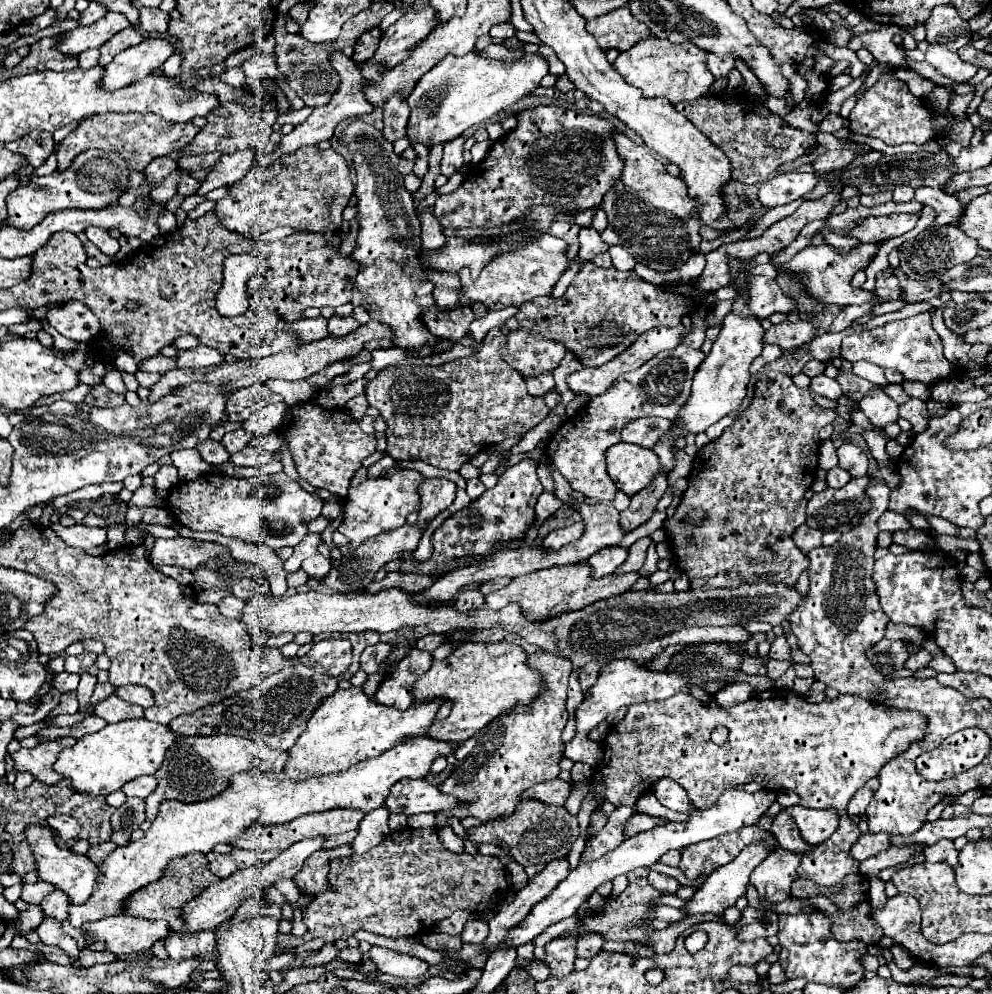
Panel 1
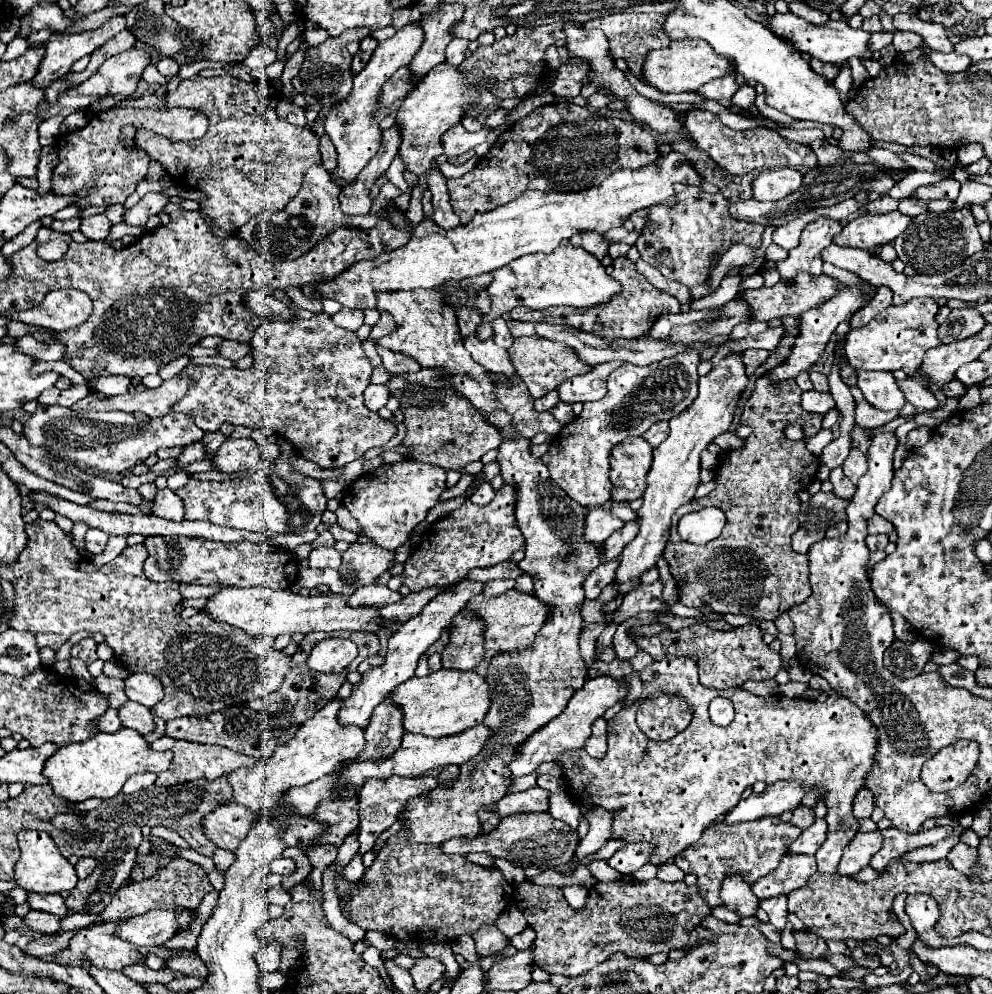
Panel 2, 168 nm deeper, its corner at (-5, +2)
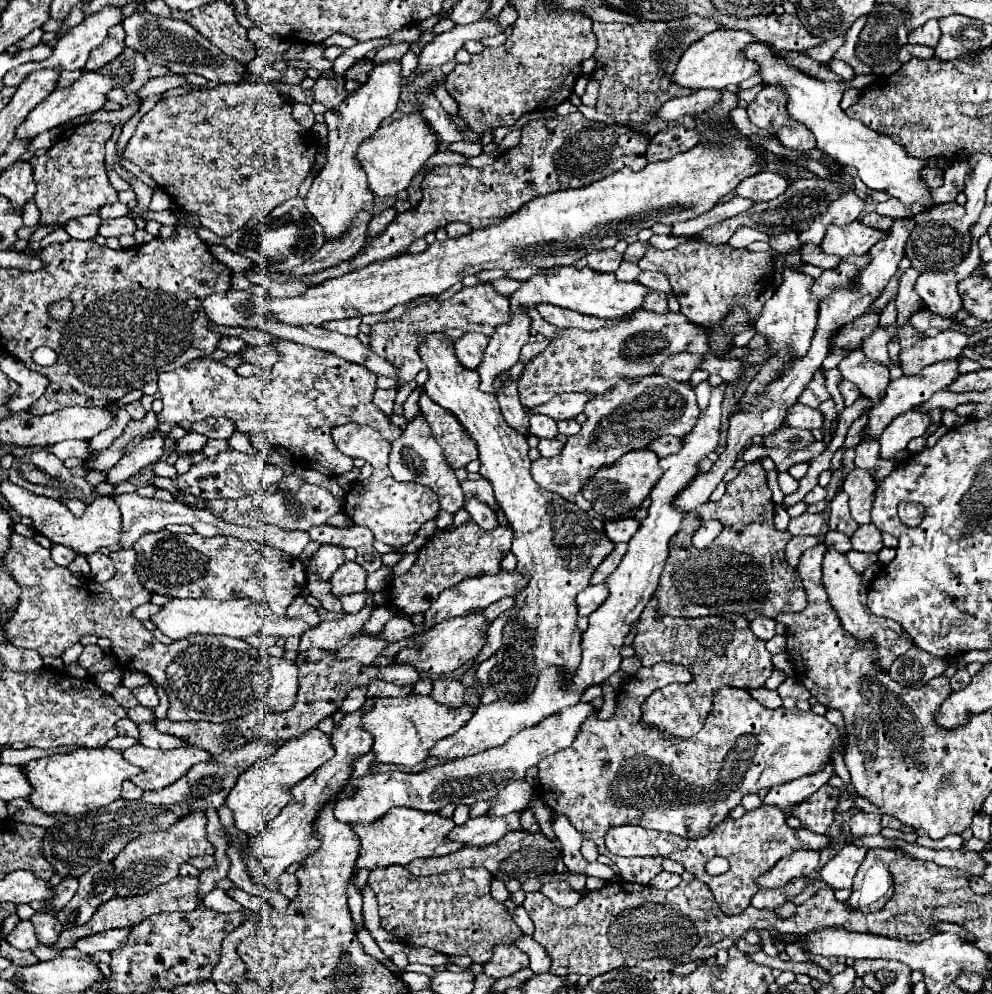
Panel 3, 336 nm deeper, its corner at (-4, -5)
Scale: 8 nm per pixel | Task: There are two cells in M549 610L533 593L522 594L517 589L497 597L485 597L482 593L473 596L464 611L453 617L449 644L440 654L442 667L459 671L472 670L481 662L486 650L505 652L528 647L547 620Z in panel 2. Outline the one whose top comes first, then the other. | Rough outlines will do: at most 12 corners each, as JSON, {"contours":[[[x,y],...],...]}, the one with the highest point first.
{"contours":[[[517,589],[475,595],[464,607],[484,624],[486,650],[532,644],[550,608]],[[453,617],[443,668],[472,670],[483,659],[484,624]]]}

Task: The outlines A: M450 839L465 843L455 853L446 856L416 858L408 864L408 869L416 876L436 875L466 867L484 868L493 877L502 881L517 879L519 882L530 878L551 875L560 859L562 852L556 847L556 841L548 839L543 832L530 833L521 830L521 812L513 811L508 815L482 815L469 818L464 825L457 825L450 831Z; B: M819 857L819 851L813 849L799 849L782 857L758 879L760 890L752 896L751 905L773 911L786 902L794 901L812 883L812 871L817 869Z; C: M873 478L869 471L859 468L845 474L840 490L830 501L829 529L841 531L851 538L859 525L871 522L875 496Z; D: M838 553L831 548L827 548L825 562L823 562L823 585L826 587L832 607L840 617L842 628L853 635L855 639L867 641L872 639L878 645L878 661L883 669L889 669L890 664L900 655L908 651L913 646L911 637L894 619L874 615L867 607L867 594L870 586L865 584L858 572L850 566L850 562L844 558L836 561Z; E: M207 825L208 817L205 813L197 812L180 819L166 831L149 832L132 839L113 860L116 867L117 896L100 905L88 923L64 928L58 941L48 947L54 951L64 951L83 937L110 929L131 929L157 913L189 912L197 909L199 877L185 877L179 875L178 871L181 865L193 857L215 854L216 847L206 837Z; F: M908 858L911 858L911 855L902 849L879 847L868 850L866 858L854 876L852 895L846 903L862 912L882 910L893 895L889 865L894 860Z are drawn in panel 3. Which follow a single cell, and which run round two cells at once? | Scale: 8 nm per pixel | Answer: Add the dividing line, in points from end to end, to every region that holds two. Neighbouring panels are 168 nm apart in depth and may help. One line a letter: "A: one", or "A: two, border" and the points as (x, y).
A: two, border (520, 830), (510, 830), (495, 842), (483, 846), (465, 845)
B: two, border (810, 877), (808, 875), (795, 876), (782, 886), (760, 888)
C: two, border (840, 489), (846, 493), (849, 513), (859, 524)
D: one
E: two, border (178, 875), (143, 894), (117, 896)
F: one

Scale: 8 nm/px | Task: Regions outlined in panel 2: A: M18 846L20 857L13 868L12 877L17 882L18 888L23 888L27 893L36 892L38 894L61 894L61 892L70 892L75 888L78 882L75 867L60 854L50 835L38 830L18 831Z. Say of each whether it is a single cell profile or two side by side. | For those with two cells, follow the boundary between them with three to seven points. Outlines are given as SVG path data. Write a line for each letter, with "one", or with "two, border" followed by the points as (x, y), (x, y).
A: one

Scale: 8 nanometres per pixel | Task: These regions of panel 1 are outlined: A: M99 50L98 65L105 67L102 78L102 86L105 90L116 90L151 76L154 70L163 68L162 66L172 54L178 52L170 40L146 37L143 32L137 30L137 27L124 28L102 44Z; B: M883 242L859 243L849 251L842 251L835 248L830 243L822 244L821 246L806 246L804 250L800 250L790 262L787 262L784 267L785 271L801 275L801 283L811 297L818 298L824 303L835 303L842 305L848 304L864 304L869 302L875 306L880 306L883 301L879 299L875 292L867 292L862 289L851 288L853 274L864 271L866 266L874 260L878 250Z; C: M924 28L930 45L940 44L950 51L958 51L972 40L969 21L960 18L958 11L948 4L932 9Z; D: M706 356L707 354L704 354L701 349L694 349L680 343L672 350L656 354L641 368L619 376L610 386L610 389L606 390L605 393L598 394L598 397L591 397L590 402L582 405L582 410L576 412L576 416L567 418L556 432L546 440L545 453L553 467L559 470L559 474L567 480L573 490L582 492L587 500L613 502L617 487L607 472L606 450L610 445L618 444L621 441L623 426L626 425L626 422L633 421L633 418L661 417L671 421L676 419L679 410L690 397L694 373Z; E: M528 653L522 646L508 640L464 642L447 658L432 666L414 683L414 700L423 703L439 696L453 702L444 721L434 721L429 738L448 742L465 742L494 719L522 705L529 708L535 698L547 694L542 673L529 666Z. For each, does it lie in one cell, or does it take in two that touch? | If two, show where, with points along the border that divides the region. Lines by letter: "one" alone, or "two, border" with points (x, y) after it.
A: two, border (145, 36), (135, 45), (120, 51), (105, 67)
B: one
C: one
D: one
E: one

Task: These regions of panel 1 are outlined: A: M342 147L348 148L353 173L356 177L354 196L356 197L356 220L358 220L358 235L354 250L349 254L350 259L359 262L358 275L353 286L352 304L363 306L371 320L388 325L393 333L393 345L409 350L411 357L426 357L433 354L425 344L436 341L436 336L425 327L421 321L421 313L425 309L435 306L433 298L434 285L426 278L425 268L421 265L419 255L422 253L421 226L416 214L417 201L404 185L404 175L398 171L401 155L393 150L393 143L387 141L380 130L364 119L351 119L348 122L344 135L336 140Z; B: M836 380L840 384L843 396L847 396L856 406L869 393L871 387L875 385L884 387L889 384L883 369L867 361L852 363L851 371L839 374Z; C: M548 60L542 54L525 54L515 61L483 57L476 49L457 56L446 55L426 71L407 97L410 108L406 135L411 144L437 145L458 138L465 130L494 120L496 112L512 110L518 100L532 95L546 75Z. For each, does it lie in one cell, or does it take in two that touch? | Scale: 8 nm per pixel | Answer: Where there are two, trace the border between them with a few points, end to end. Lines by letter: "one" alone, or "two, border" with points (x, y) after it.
A: one
B: two, border (850, 371), (863, 377), (875, 384)
C: one

